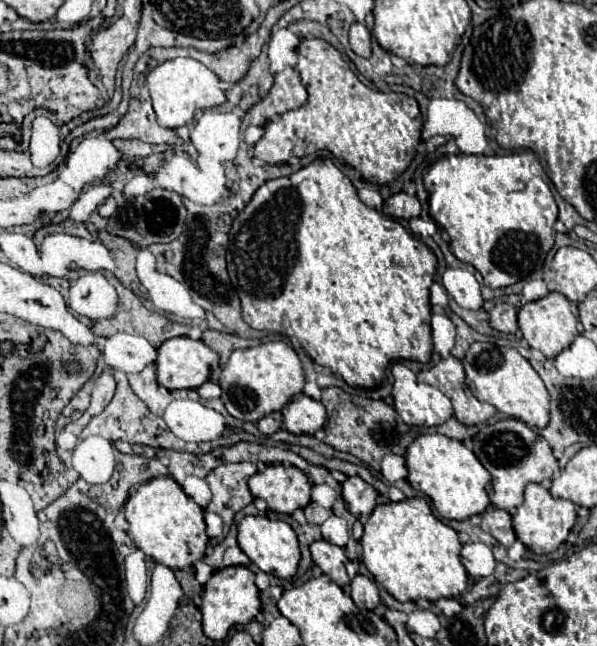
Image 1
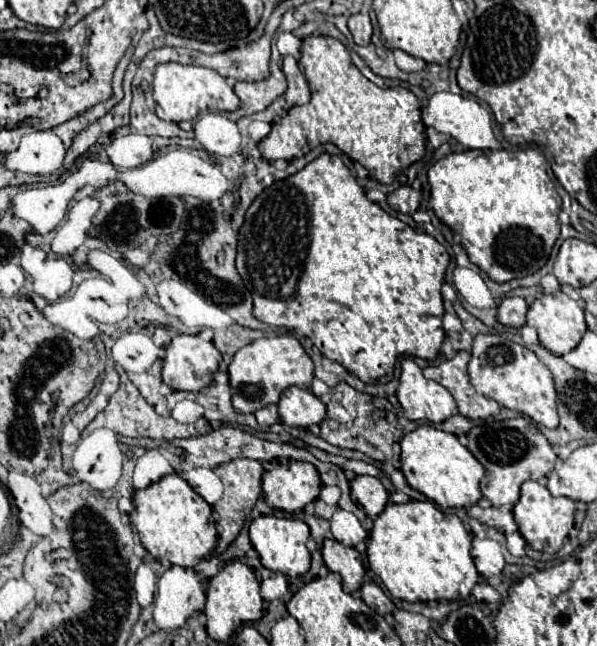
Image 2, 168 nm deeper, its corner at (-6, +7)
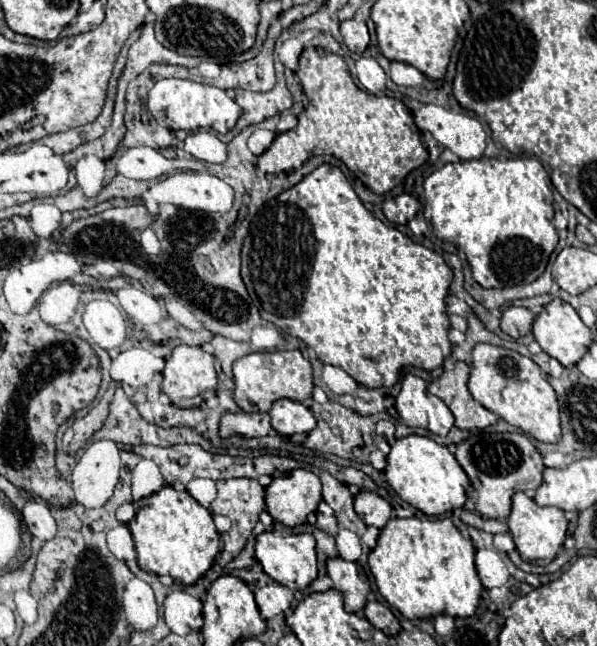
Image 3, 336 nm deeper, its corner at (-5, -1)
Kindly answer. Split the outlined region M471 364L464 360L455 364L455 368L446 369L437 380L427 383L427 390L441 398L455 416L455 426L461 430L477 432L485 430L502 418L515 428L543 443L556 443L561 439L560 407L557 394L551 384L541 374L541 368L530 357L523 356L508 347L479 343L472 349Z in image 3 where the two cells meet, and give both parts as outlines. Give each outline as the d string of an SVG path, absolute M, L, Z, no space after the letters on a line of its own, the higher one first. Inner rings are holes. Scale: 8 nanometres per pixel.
M479 343L472 349L468 389L473 399L509 424L543 443L561 439L557 394L530 357L508 347Z
M459 360L451 372L450 368L446 369L437 380L427 383L427 390L447 404L457 428L477 432L494 426L500 416L473 399L468 389L470 364Z

